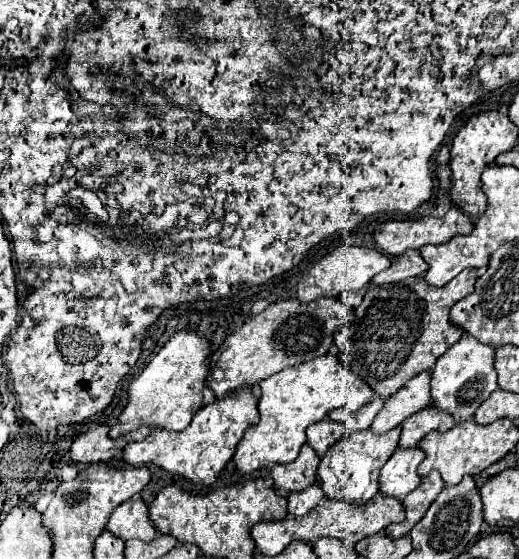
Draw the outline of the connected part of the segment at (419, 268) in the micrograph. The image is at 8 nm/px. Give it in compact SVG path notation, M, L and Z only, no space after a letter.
M404 252L404 256L398 256L392 260L390 268L376 274L372 278L372 284L378 286L378 284L400 282L400 280L410 278L410 276L422 276L426 270L428 270L428 266L424 264L424 260L418 252Z

